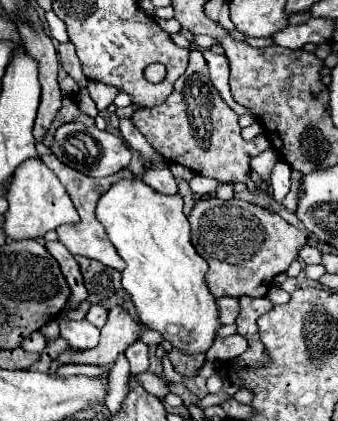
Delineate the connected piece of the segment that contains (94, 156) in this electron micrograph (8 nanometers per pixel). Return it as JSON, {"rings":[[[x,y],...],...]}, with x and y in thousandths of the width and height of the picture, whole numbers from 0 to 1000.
{"rings":[[[234,290],[186,295],[180,304],[169,304],[151,356],[175,380],[186,380],[186,390],[222,399],[228,409],[240,409],[251,418],[275,418],[275,423],[328,418],[346,404],[376,399],[382,380],[388,380],[388,361],[358,328],[346,328],[340,318],[328,318],[317,309],[305,314],[305,309],[287,309],[281,299],[251,299]]]}

